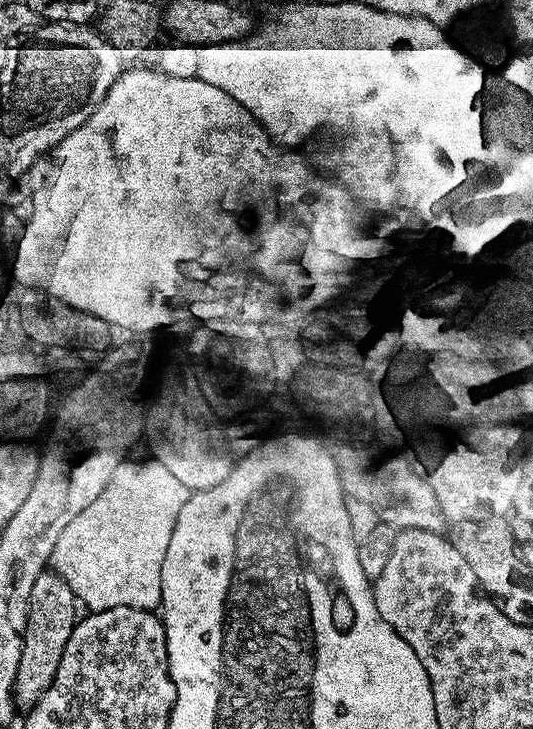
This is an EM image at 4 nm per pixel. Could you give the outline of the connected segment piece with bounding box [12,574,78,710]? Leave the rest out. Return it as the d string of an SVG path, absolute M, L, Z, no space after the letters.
M45 574L38 578L38 582L34 582L34 590L30 590L30 610L22 642L22 658L18 661L18 672L12 691L21 709L34 707L42 698L42 694L50 690L58 674L58 662L62 662L62 650L66 650L66 642L70 642L70 634L78 619L76 608L78 609L76 595L59 576Z

